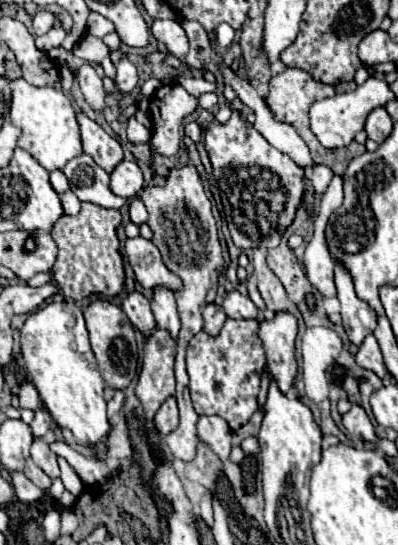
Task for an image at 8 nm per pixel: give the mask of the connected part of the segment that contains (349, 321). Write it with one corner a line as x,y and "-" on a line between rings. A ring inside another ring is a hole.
334,259
334,281
344,331
350,337
350,341
358,347
364,341
364,337
376,329
378,313
366,301
358,299
354,291
354,279
340,259

